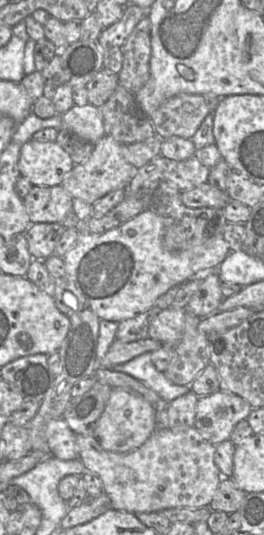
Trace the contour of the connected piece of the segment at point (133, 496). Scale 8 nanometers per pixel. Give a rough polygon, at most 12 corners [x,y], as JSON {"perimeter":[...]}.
{"perimeter":[[195,426],[135,450],[76,435],[112,508],[209,507],[222,479]]}

